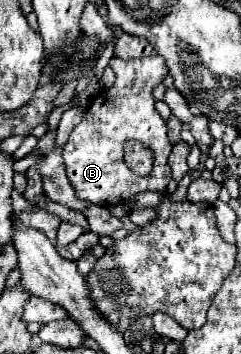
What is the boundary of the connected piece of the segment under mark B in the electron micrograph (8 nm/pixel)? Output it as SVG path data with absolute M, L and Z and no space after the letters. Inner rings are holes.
M154 54L148 58L120 60L114 56L110 60L110 68L116 72L114 86L110 90L104 90L100 96L92 98L82 122L72 130L62 154L66 176L76 192L76 198L100 206L120 204L144 190L162 194L172 178L168 166L172 144L166 136L166 120L156 112L152 98L152 90L168 74L164 58ZM128 140L138 140L152 148L154 170L150 176L140 178L124 164L122 154L124 154L124 144Z

